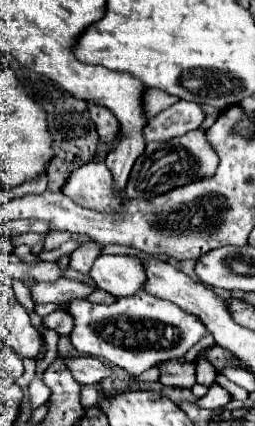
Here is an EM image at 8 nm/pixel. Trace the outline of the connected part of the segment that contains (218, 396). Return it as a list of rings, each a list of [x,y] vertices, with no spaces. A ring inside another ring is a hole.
[[[213,385],[213,387],[207,391],[207,395],[201,397],[195,405],[201,407],[201,409],[217,409],[217,407],[227,405],[229,399],[231,399],[231,397],[229,397],[229,393],[227,393],[223,387]]]

